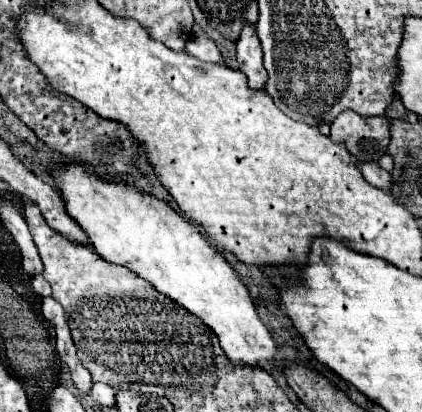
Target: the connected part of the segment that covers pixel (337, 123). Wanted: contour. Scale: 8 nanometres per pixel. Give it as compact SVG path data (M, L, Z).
M343 111L331 123L331 139L343 143L359 161L377 161L389 145L389 119L363 117L355 111Z

